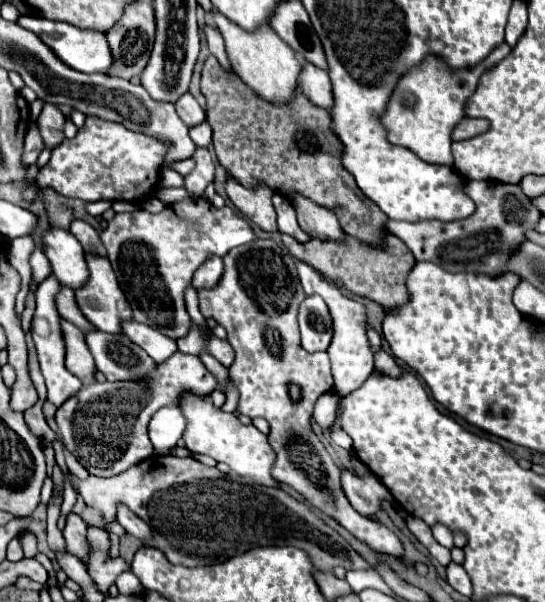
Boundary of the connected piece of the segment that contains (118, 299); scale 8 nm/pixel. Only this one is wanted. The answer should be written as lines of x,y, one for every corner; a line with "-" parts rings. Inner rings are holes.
85,254
85,260
87,260
87,268
89,268
89,278
85,282
83,288
75,290
75,300
77,300
77,306
81,308
81,314
97,328
97,330
103,330
103,332
111,332
111,334
119,334
121,332
121,320
131,320
133,314
131,314
131,308
119,288
119,282
115,278
115,272
109,264
107,258
103,256
91,256
91,254

